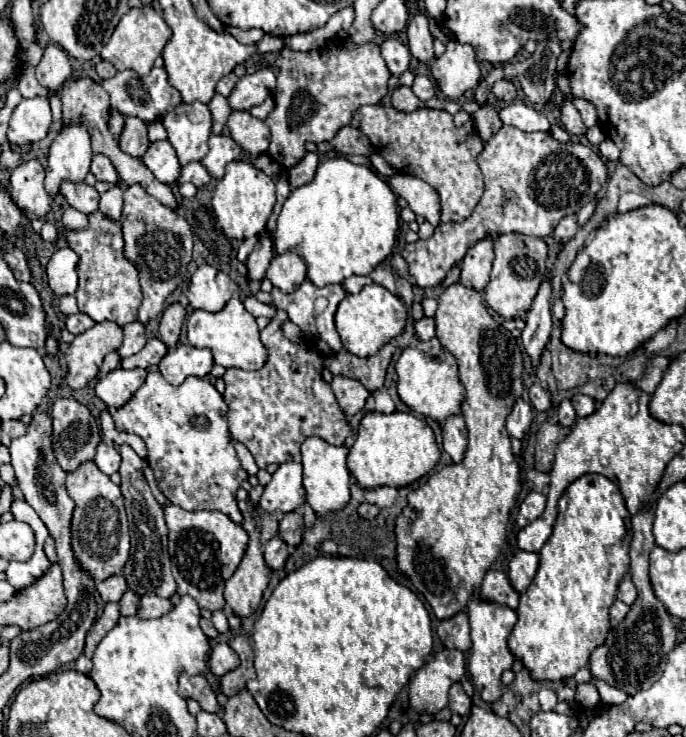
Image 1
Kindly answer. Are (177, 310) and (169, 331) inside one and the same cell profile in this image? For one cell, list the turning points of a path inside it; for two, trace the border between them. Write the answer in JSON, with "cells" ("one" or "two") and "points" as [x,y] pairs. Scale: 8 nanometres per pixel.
{"cells":"one","points":[[169,318]]}

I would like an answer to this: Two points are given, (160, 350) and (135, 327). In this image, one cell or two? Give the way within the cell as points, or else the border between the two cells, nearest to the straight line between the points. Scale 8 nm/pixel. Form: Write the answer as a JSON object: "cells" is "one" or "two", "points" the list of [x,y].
{"cells":"two","points":[[121,358],[131,357],[132,355],[138,353],[138,351],[141,351],[144,348],[144,345],[148,342],[150,335]]}

